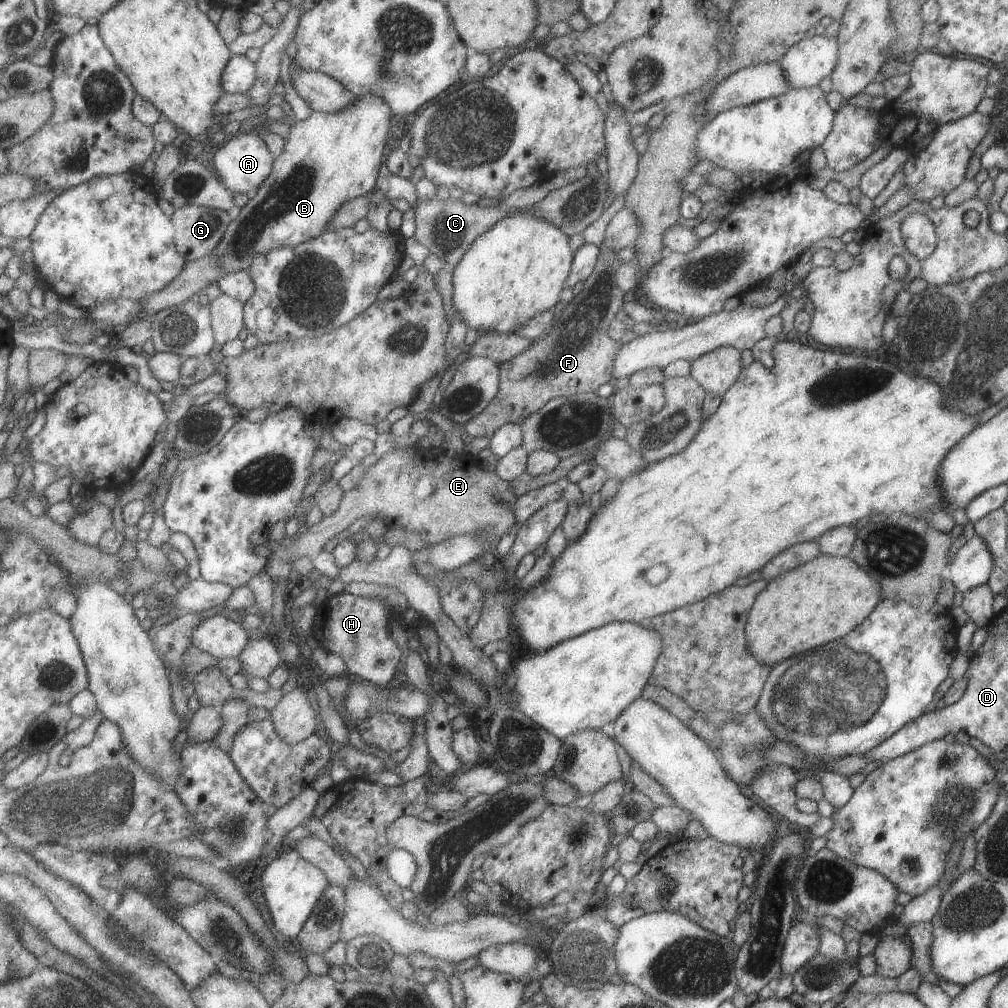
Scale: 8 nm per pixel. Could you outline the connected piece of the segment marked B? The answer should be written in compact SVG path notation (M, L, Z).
M373 95L359 97L349 108L338 113L314 111L307 120L290 123L290 134L283 154L274 160L272 174L260 186L256 195L234 213L232 223L214 250L214 258L227 273L248 271L257 257L281 247L296 247L298 244L317 238L327 231L329 224L351 199L371 193L378 186L383 166L383 150L391 130L391 117L395 115L388 102Z

